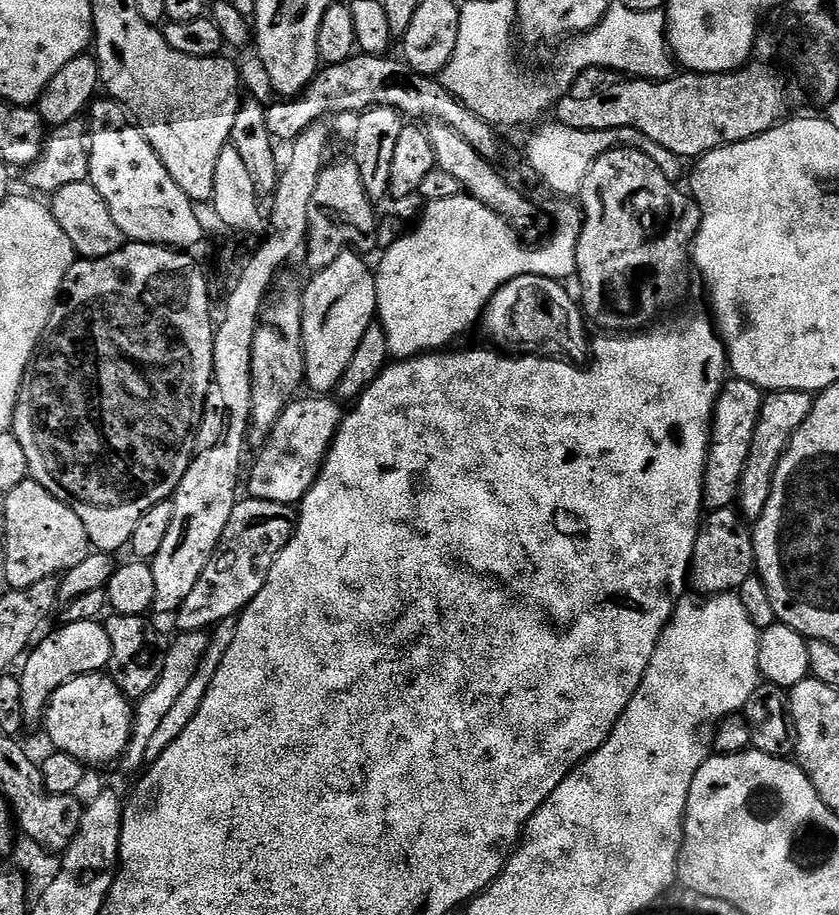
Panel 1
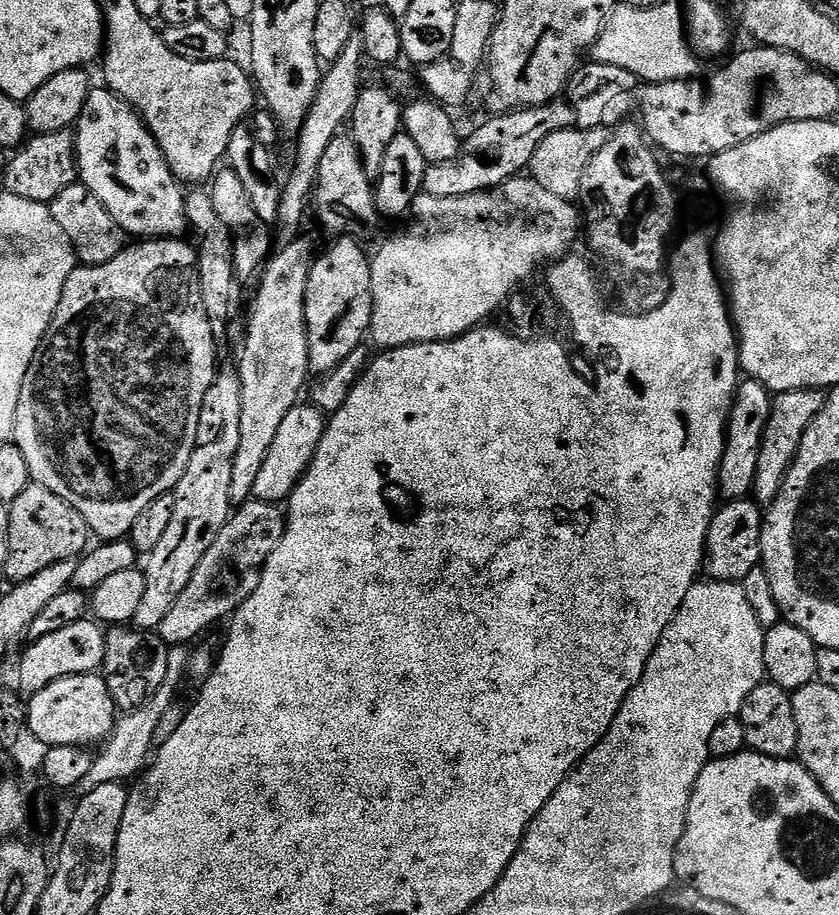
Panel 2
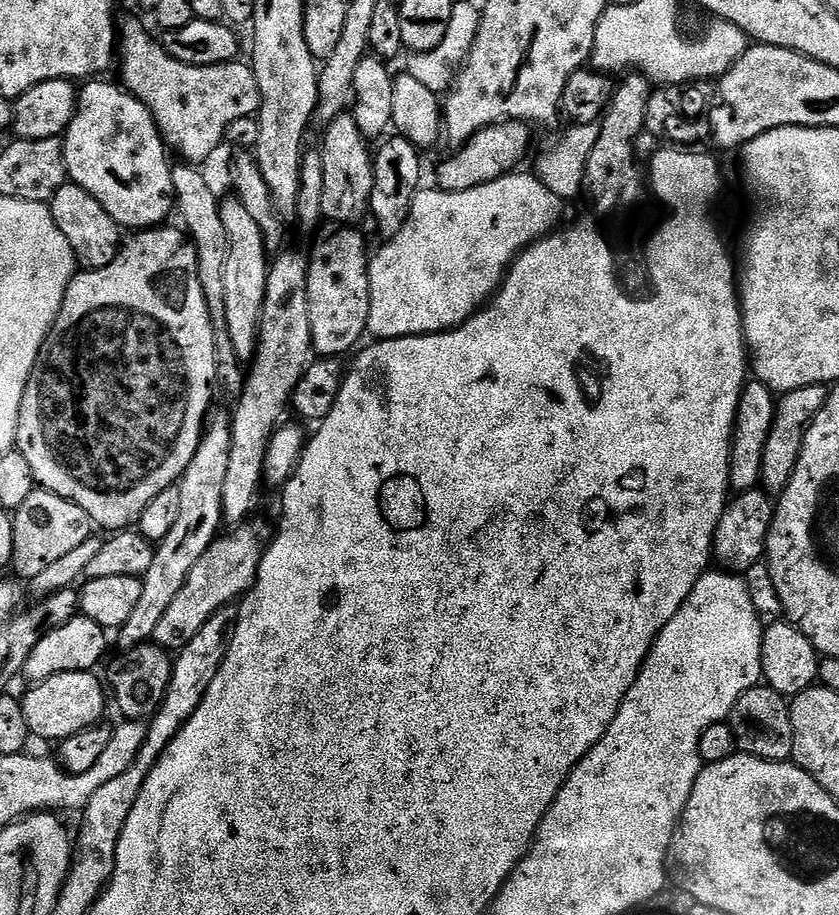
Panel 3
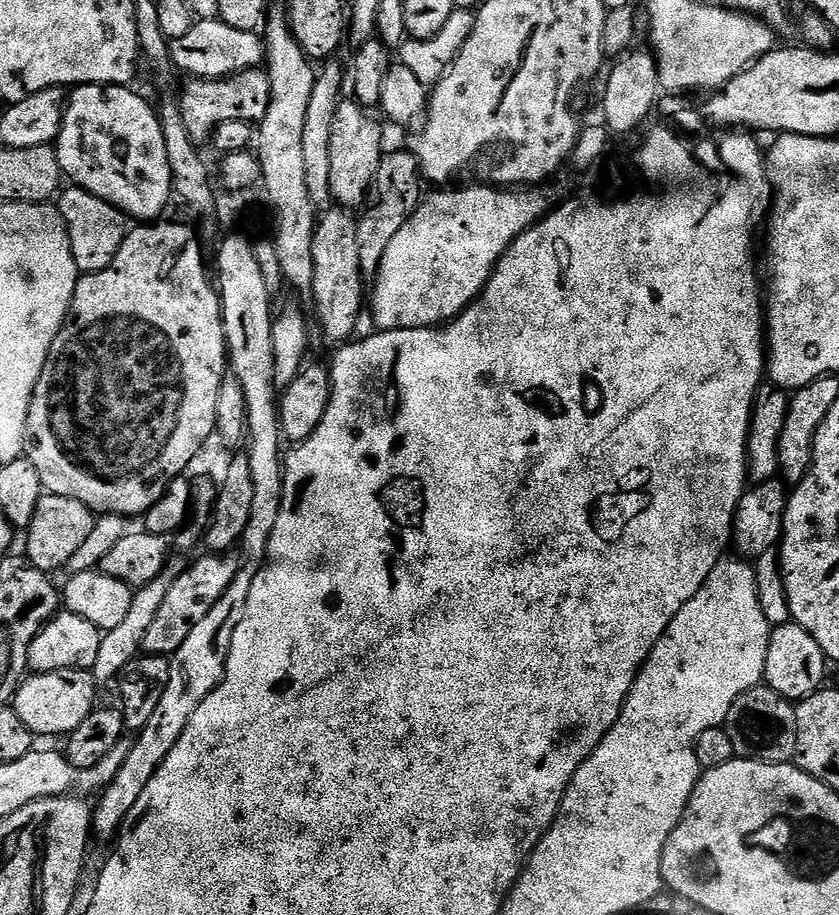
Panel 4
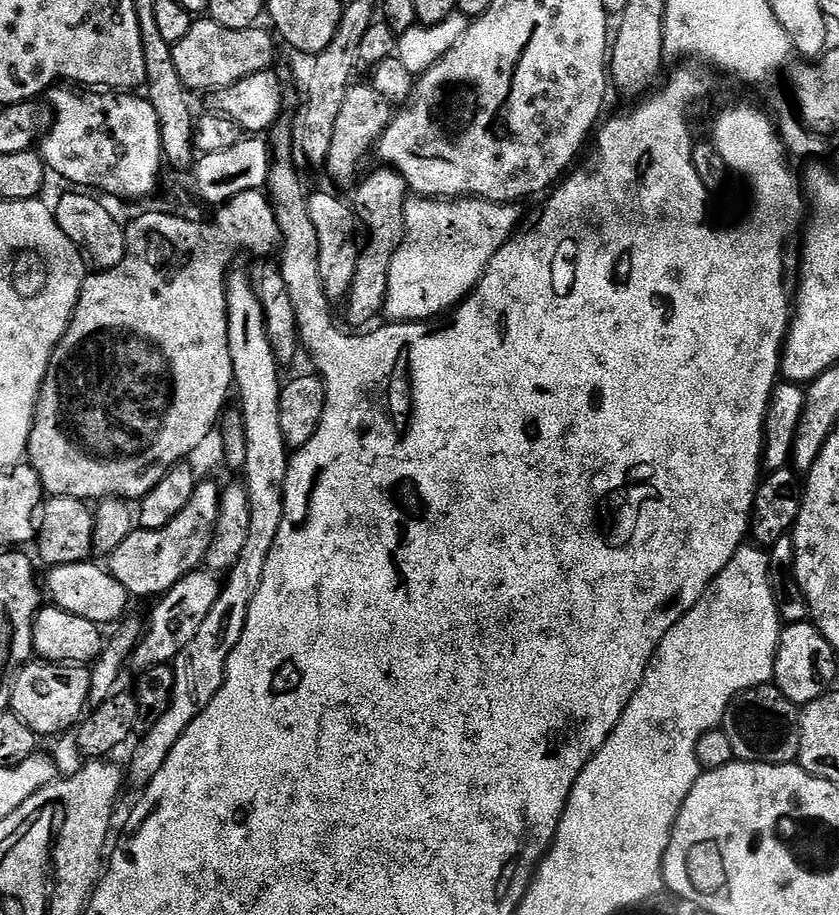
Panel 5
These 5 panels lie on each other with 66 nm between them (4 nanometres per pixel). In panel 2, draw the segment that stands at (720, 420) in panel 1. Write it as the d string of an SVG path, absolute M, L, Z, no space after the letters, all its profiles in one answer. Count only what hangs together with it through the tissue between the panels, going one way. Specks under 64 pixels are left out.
M751 378L741 379L732 412L728 416L728 434L724 437L724 457L720 463L718 492L725 501L743 500L754 486L754 474L758 474L758 454L762 450L762 434L766 422L770 422L773 393L762 382Z

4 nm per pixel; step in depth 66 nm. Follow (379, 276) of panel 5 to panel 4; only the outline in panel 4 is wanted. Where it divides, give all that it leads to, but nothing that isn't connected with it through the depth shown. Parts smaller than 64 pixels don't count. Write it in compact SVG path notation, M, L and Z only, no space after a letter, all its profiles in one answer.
M385 151L380 157L380 165L376 171L376 178L372 182L372 190L368 194L366 207L363 209L364 220L357 223L358 230L358 256L360 268L364 271L365 277L375 277L380 270L382 254L386 254L386 246L394 239L394 234L406 226L406 222L420 205L422 199L422 173L420 165L417 164L415 156L411 151L392 152Z

